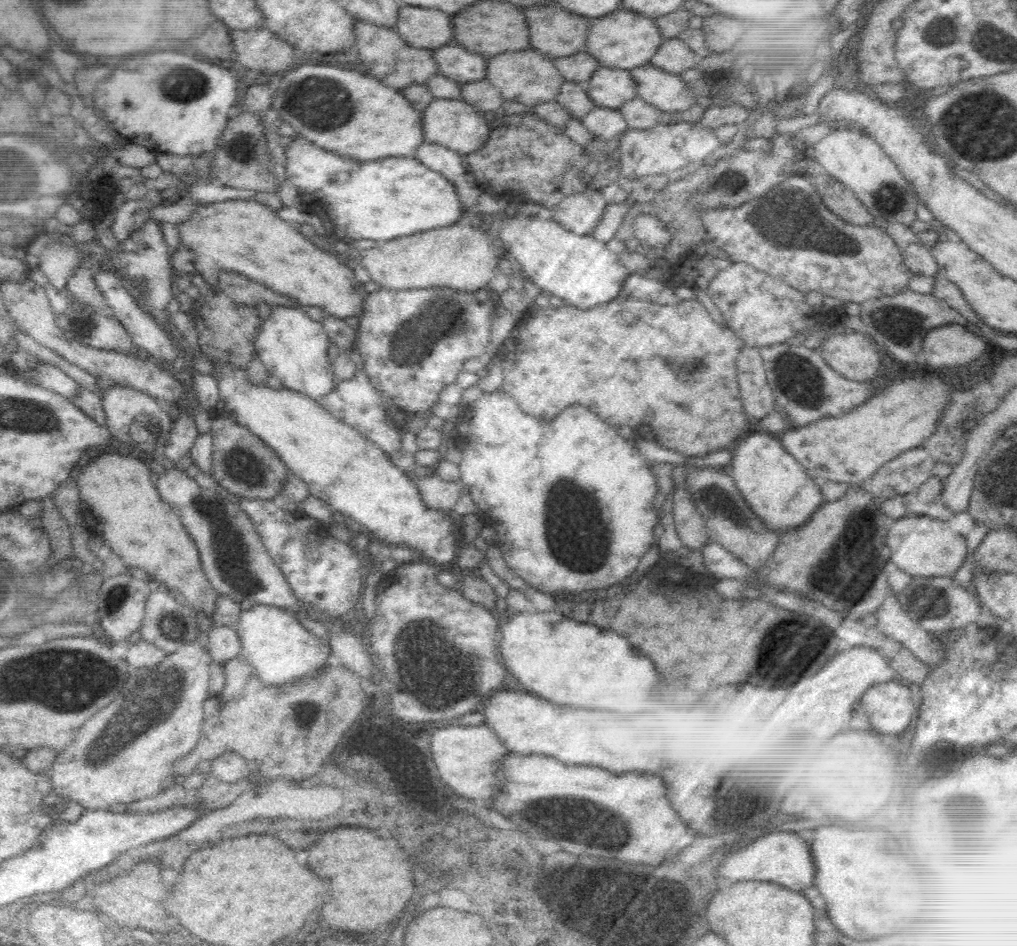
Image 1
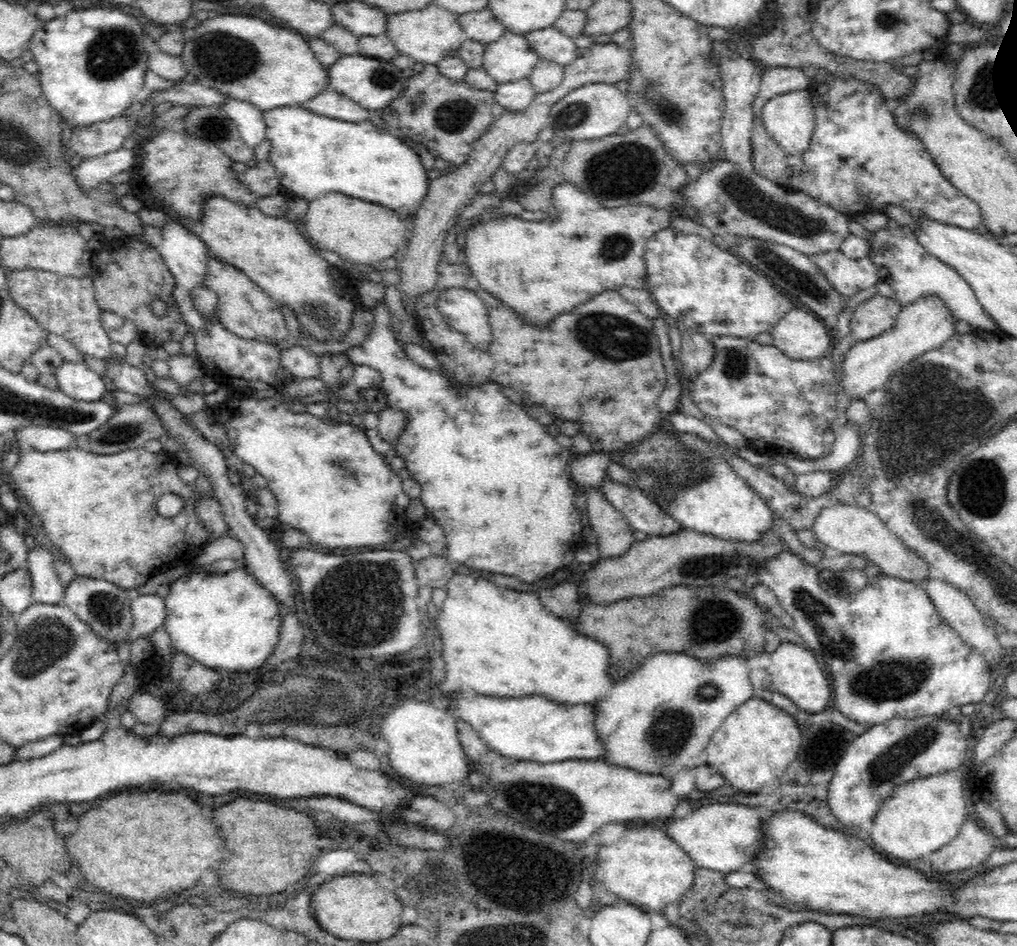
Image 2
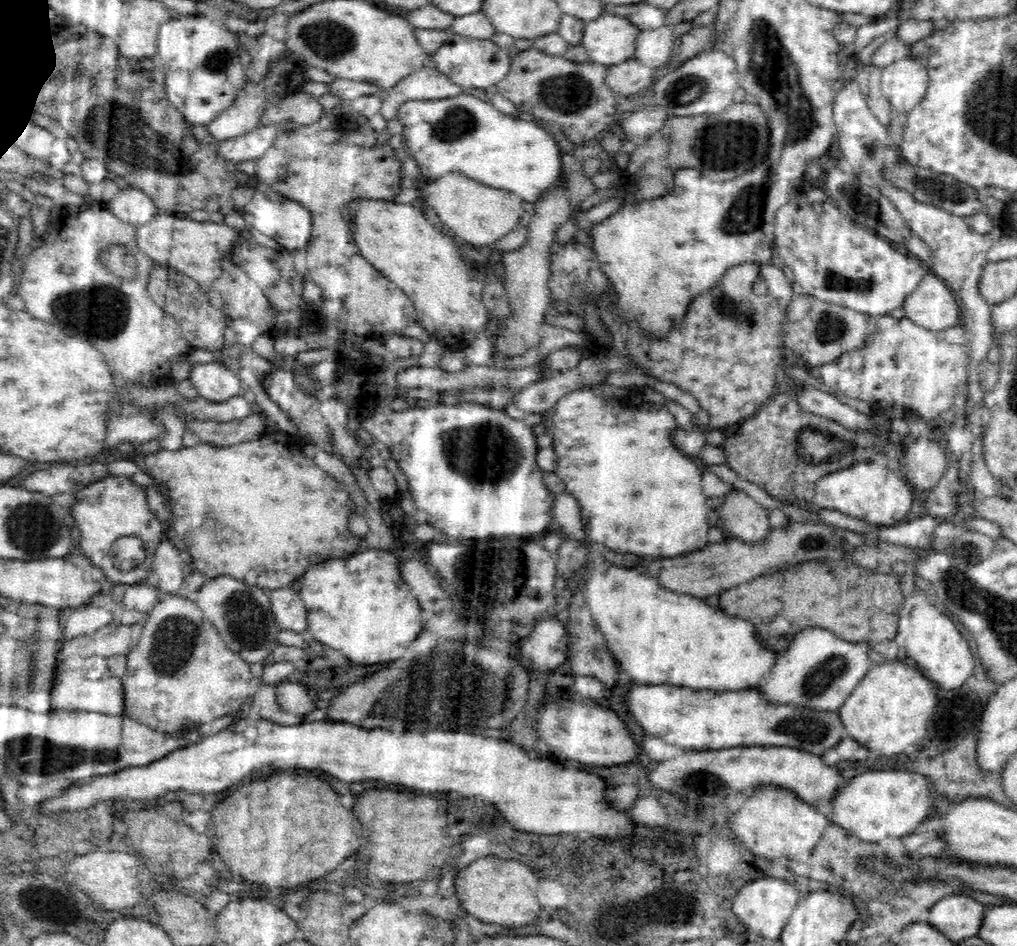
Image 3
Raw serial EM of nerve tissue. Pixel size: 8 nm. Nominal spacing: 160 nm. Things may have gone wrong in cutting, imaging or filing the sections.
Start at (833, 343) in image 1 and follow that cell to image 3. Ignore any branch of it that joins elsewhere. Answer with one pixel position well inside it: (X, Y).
(931, 305)

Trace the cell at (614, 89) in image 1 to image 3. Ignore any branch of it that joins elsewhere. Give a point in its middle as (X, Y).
(610, 39)

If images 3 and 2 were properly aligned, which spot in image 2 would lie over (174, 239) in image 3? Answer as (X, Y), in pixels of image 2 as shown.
(55, 244)

